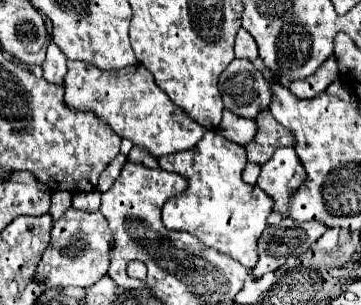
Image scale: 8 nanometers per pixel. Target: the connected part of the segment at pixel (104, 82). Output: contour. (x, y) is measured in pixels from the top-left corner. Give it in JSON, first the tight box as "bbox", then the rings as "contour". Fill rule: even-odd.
{"bbox":[64,60,206,158],"contour":[[[74,60],[68,62],[64,88],[66,88],[64,102],[68,108],[92,110],[120,138],[128,138],[132,144],[146,148],[156,158],[194,148],[200,142],[202,134],[206,132],[206,128],[194,122],[182,108],[178,108],[166,96],[166,92],[162,92],[156,86],[152,72],[140,64],[114,72],[104,72],[94,68],[92,64]]]}

